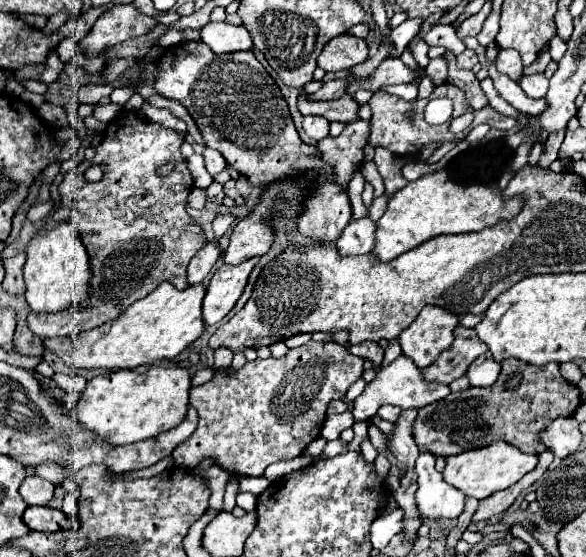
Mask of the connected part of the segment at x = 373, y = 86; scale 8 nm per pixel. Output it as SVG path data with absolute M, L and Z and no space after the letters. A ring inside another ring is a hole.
M384 59L378 69L368 75L368 77L356 77L352 71L348 71L344 75L344 81L348 83L346 85L346 93L348 95L354 95L356 91L360 89L366 89L366 91L376 91L376 89L382 89L386 85L396 85L396 83L410 83L414 81L418 75L412 73L400 59Z

